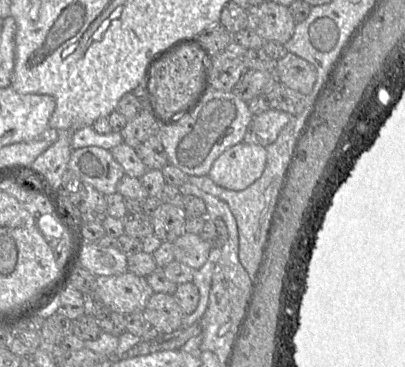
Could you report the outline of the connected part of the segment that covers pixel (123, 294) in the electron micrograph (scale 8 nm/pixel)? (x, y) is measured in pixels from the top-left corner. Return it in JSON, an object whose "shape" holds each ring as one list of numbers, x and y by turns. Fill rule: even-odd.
{"shape":[[129,271,110,276,96,276,93,290,105,308,124,315,143,312,154,293,146,277]]}

